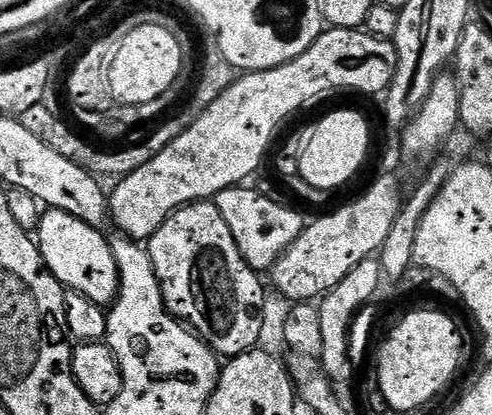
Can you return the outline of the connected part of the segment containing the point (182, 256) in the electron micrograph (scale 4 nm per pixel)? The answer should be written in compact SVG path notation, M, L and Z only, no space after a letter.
M214 202L189 203L153 233L149 250L168 313L191 328L220 357L244 355L263 335L263 283L241 257Z

